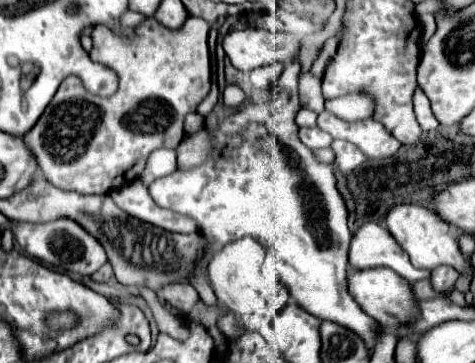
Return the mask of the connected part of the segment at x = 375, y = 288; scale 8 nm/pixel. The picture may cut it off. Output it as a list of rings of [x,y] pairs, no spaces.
[[[365,268],[365,270],[349,270],[347,290],[355,298],[355,302],[379,322],[387,322],[387,328],[397,324],[407,324],[411,316],[415,316],[415,298],[413,288],[407,280],[395,274],[391,268]]]

